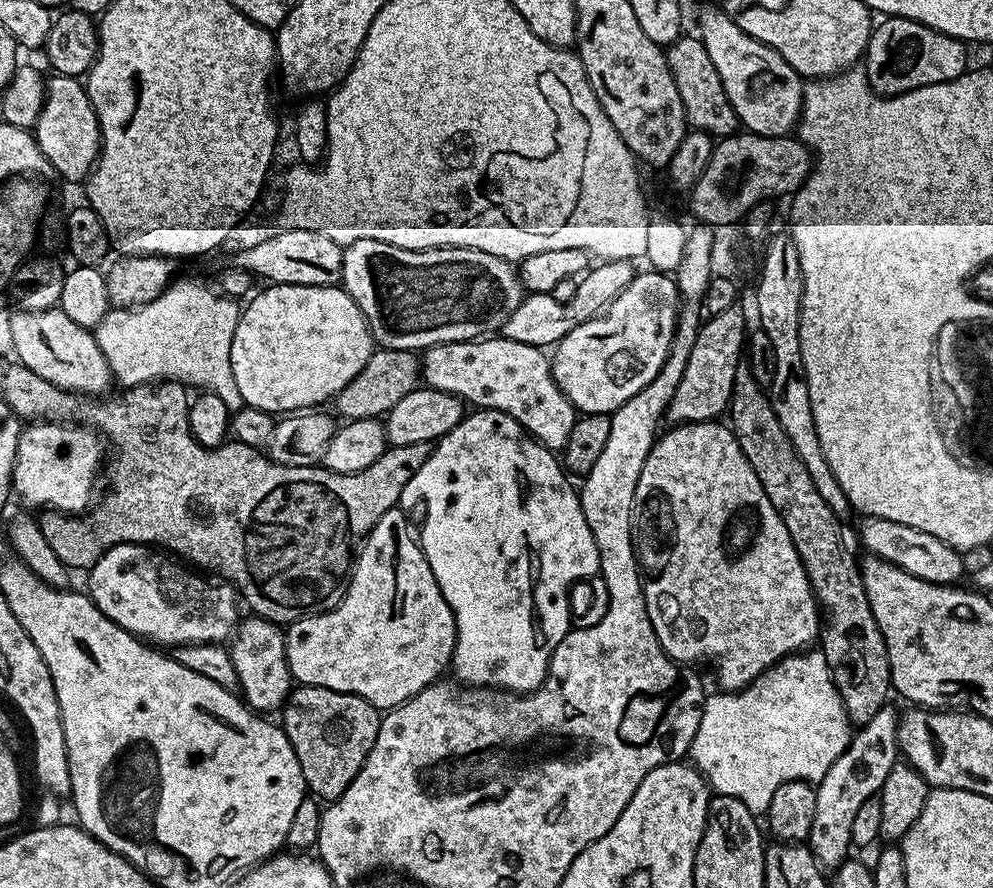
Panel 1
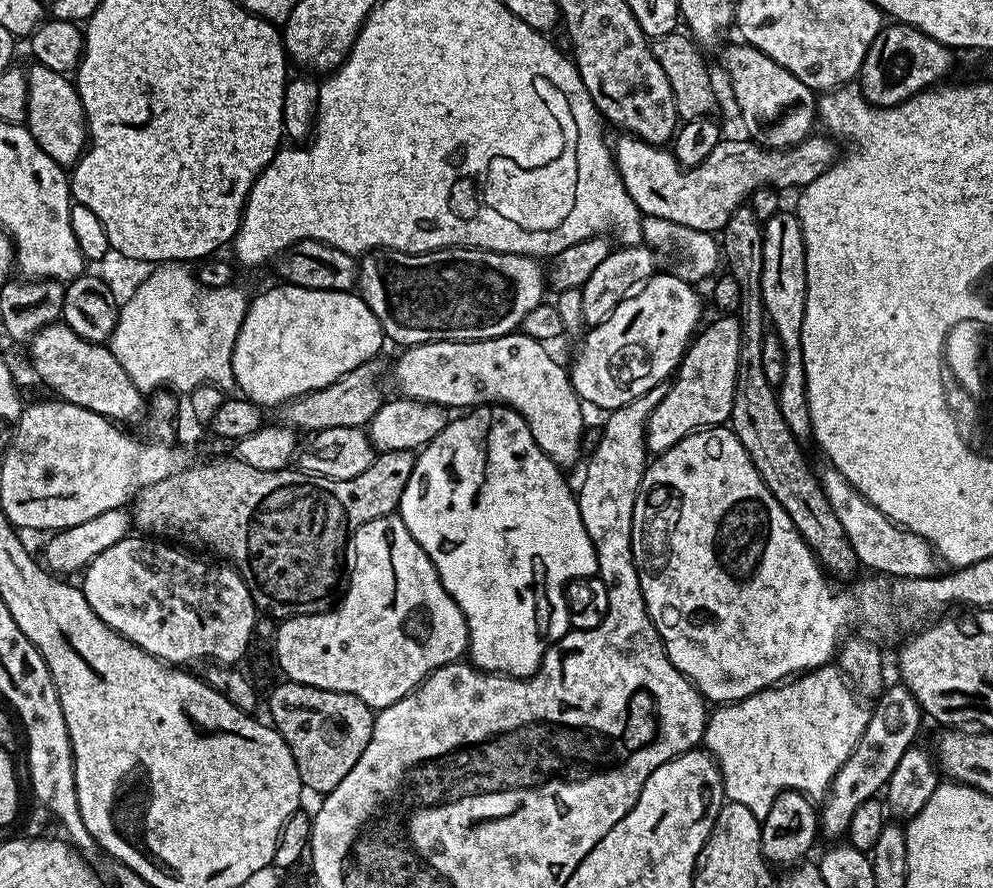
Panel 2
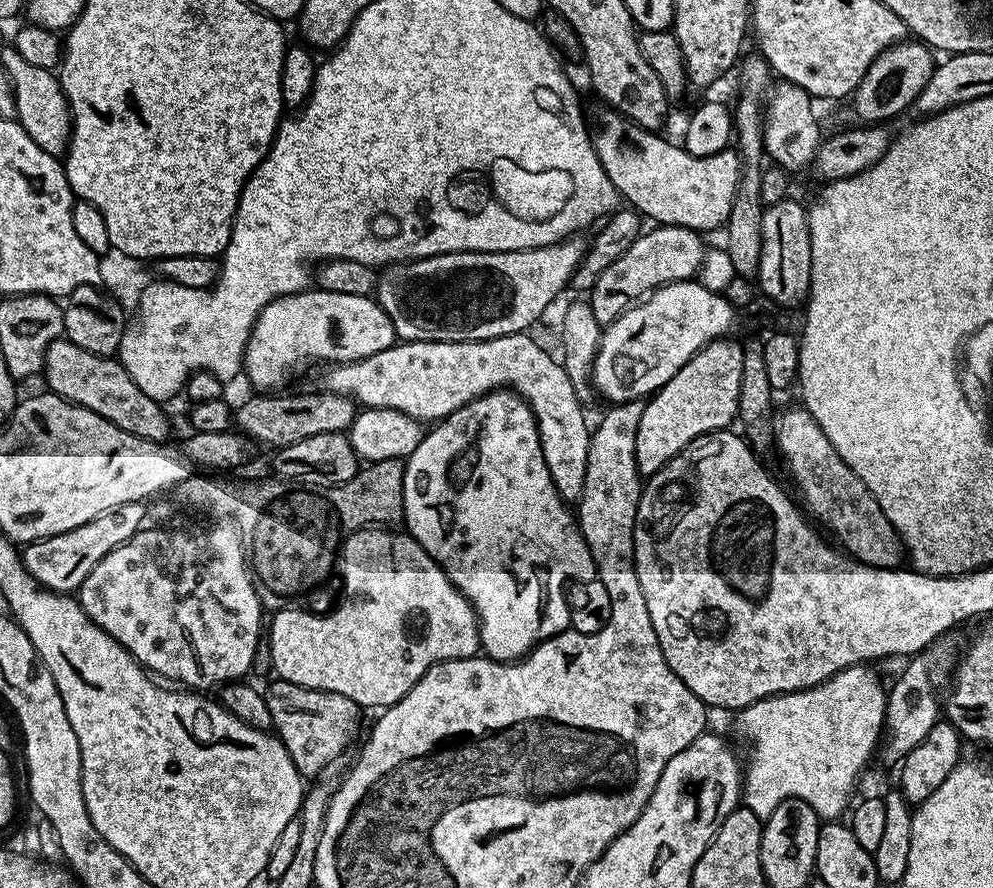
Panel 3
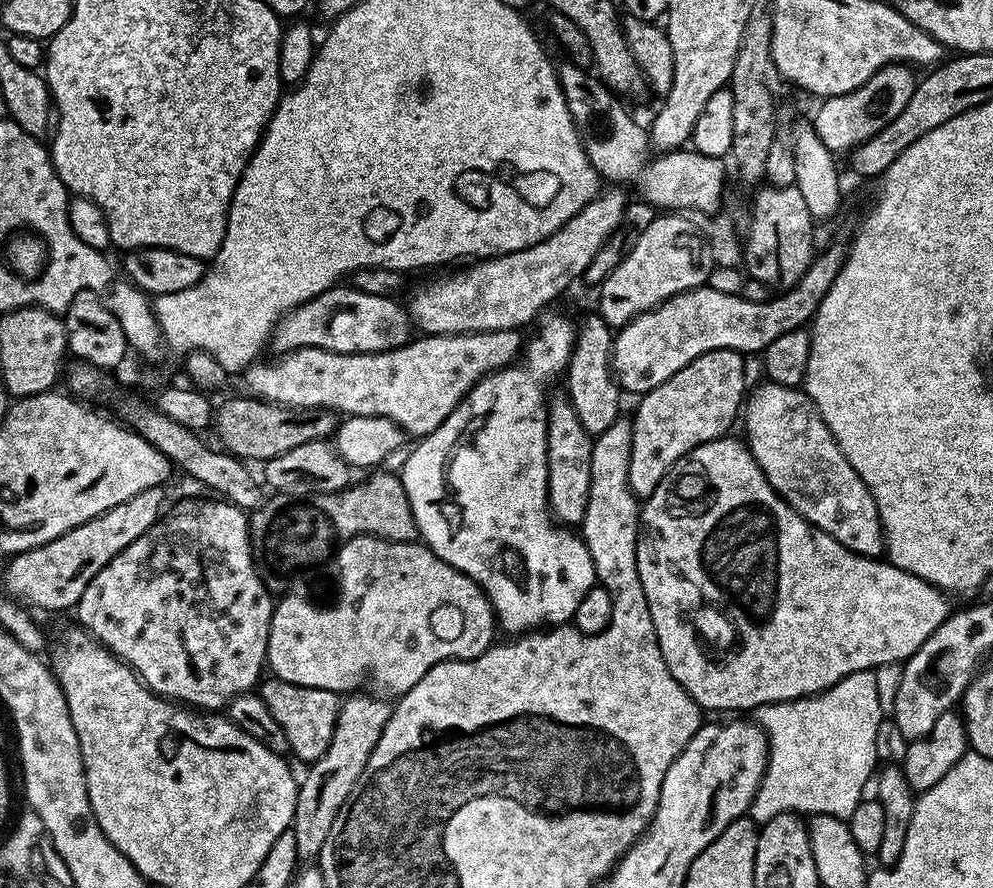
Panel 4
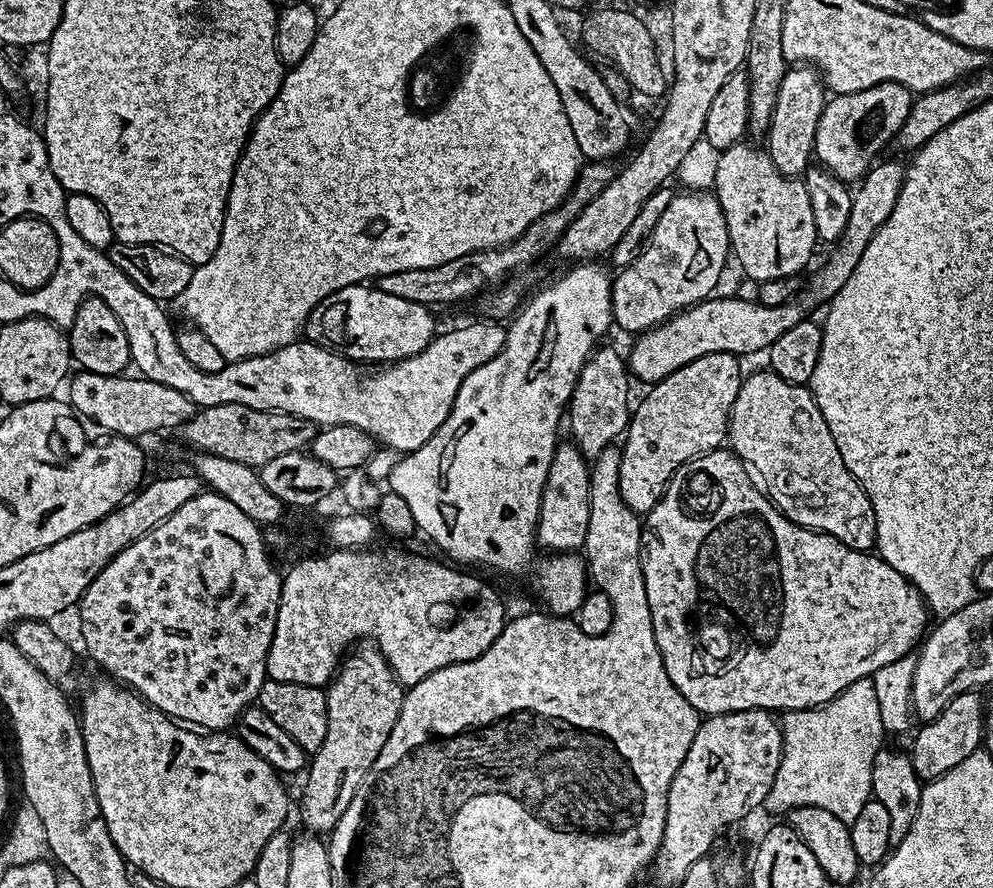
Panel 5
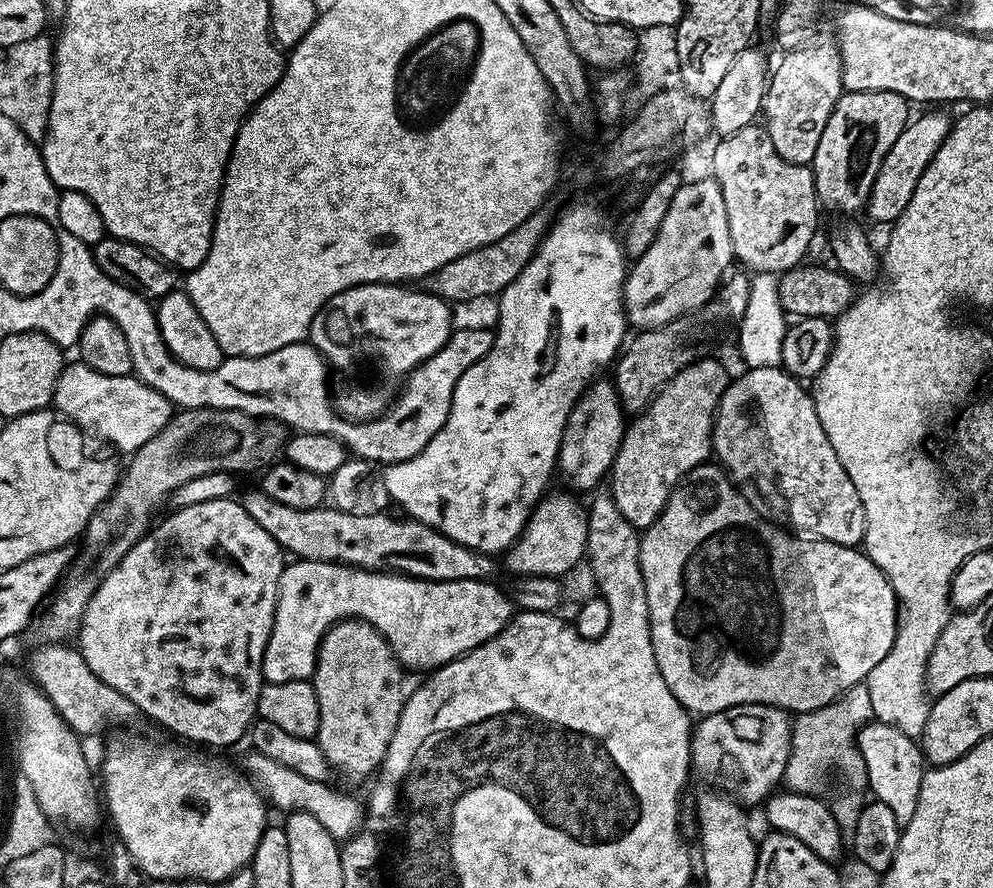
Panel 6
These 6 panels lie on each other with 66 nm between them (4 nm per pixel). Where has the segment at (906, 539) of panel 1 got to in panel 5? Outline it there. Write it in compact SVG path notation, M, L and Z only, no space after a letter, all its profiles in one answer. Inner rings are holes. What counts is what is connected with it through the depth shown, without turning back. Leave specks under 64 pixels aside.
M770 370L763 371L745 375L738 398L734 398L726 437L731 451L758 480L760 475L763 491L786 518L803 528L825 532L859 552L872 552L876 547L876 519L870 498L854 474L846 470L816 399L805 385L791 384Z

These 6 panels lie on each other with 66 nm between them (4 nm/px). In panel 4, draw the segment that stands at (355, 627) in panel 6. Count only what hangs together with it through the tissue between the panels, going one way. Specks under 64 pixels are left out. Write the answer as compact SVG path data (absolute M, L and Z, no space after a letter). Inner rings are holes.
M364 694L349 695L341 703L334 738L330 738L326 754L311 761L307 765L308 773L299 781L290 831L294 834L295 844L298 845L300 862L315 861L322 846L326 846L326 838L330 838L330 830L334 830L334 822L346 798L352 796L358 778L362 778L362 770L366 770L366 762L370 762L370 754L374 754L374 746L378 746L378 738L382 738L382 730L392 713L393 705L379 700L384 699L379 695L360 695Z

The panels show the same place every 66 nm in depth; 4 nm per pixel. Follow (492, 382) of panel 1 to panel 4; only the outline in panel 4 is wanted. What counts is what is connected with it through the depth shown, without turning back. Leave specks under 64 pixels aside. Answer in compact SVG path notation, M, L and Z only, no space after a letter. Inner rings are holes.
M507 328L506 330L494 330L493 332L465 332L463 336L429 336L421 335L421 340L416 338L409 339L407 344L403 344L400 348L388 348L385 352L331 352L330 350L322 350L321 348L296 348L293 352L285 352L273 364L260 364L261 362L253 362L245 367L242 373L244 379L243 391L247 393L251 399L263 400L266 404L285 404L291 408L327 408L337 414L344 416L381 416L382 418L390 418L396 425L405 432L409 437L423 438L428 436L438 426L442 426L442 422L452 413L460 404L460 400L466 395L475 384L488 376L492 372L497 372L500 368L507 368L521 355L522 352L522 336L519 331ZM564 394L553 395L548 402L548 506L561 526L583 525L590 498L592 442L593 437L574 414L572 401Z

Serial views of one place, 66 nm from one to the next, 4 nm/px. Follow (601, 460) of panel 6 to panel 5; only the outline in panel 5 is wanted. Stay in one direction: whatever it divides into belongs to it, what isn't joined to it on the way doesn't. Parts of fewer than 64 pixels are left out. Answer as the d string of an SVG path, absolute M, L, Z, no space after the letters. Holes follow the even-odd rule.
M597 347L582 366L566 409L566 428L572 431L571 443L586 458L594 458L602 450L613 447L627 433L630 419L628 365L623 355L604 347Z

